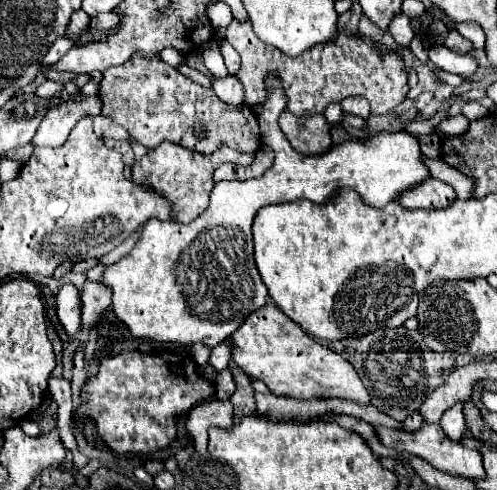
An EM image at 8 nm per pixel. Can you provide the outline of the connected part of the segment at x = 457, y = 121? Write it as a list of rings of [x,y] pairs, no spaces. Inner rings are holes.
[[[463,114],[461,116],[453,116],[453,118],[447,118],[443,124],[440,124],[435,130],[435,134],[448,133],[450,136],[460,136],[468,130],[469,123],[469,120]]]

